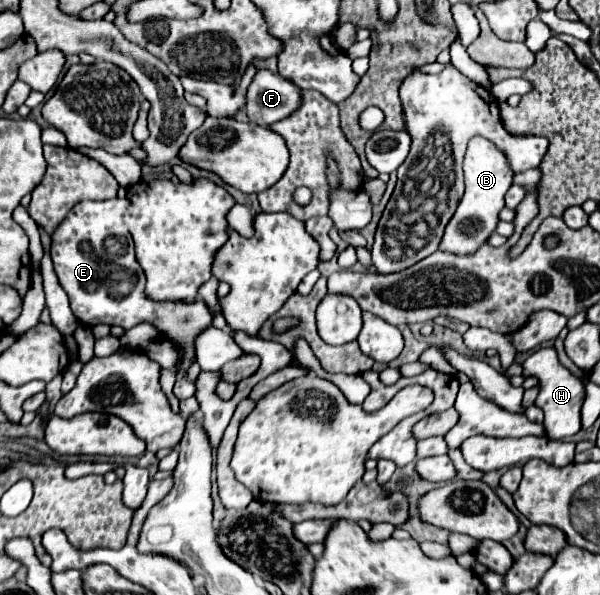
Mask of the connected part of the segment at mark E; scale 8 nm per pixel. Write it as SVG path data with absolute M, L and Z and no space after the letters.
M126 198L112 200L80 200L60 222L52 234L52 262L60 286L70 298L72 314L86 326L110 324L132 328L140 322L154 324L160 334L174 340L184 356L182 368L186 370L194 358L194 338L212 324L212 314L202 300L194 304L162 304L150 302L144 294L146 278L134 258L134 242L122 222Z

